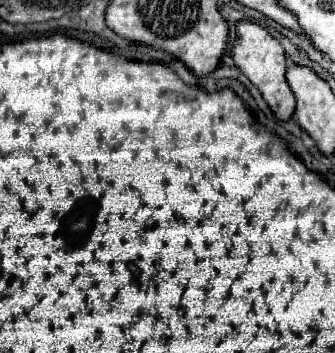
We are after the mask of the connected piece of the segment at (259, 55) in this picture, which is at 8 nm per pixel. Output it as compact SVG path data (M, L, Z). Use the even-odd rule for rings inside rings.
M237 22L237 42L231 50L235 66L259 88L263 100L269 104L279 120L289 120L295 112L295 96L285 80L287 56L279 40L275 40L263 26L253 22Z

